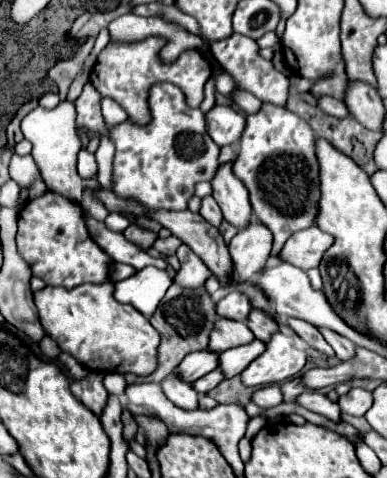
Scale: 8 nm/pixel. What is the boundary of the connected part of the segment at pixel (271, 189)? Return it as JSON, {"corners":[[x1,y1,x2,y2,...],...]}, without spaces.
{"corners":[[263,103,261,109,253,115,247,115,247,125,239,139,239,155,233,163,233,173,243,181,249,191,249,199,257,219,267,225,273,233,273,257,281,251,281,245,295,233,309,225,313,225,313,217,317,213,317,159,313,155,315,135,309,125,291,113,285,107]]}

